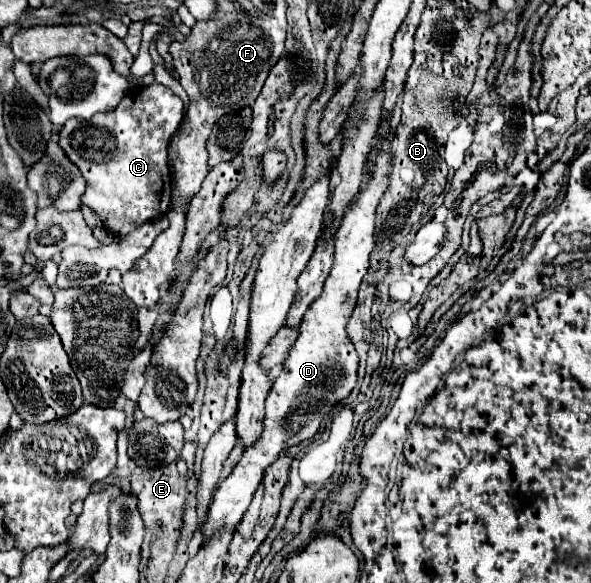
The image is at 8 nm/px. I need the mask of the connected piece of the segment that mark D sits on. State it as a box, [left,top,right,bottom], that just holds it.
[198,135,394,545]

